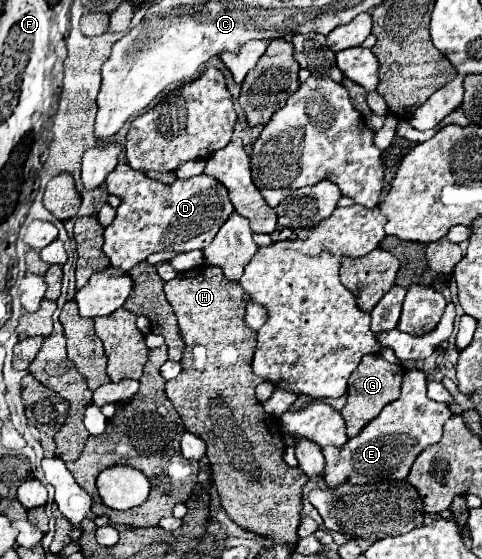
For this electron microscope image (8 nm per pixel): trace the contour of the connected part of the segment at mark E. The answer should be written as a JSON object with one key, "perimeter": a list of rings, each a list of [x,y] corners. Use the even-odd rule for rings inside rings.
{"perimeter":[[[409,370],[403,378],[401,396],[387,404],[381,414],[359,432],[359,436],[349,438],[341,448],[325,446],[325,472],[323,480],[329,486],[339,486],[343,482],[371,484],[381,480],[405,480],[415,458],[423,448],[437,444],[443,434],[443,424],[451,418],[451,410],[427,396],[427,376],[421,370]]]}

